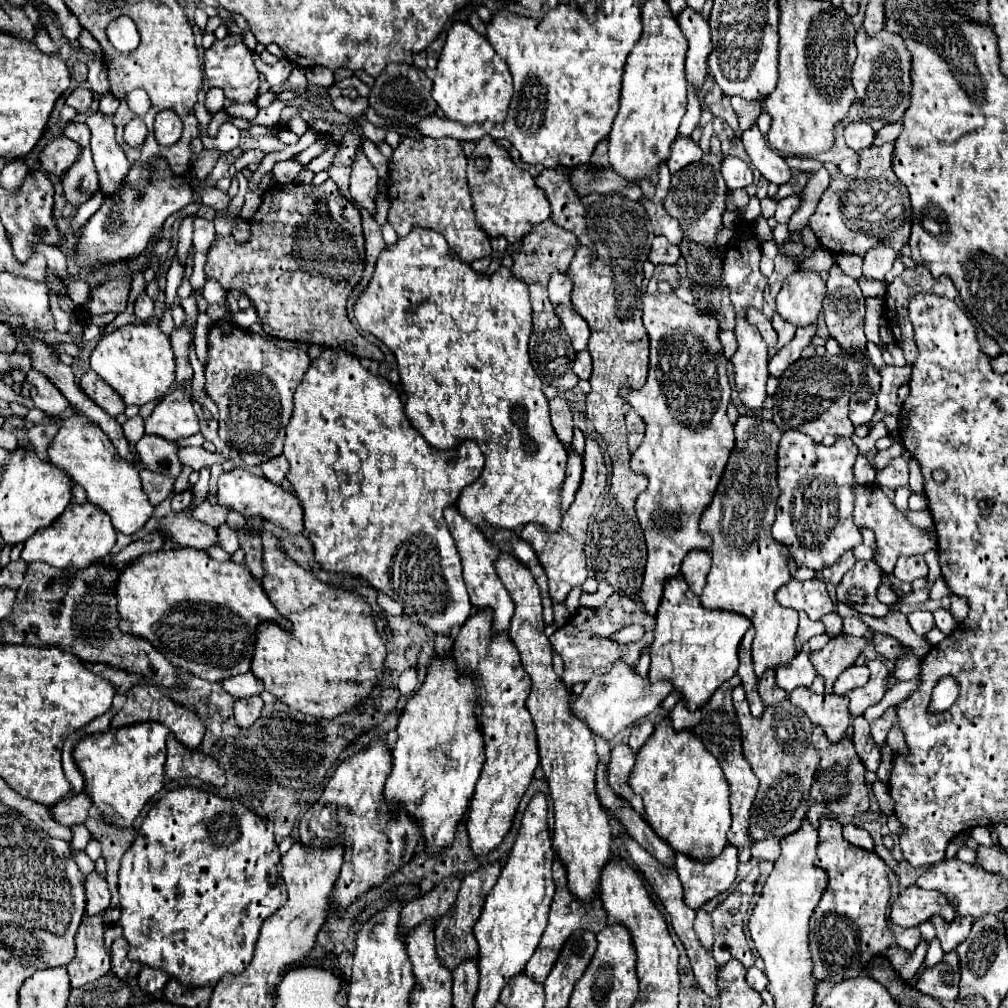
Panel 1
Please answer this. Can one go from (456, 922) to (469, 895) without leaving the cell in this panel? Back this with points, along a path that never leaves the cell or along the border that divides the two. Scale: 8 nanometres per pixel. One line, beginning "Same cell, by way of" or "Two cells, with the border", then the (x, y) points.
Same cell, by way of (460, 910)

